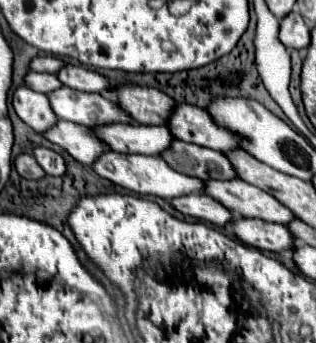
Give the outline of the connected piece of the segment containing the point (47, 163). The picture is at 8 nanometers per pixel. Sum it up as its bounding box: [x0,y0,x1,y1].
[33,146,67,176]

